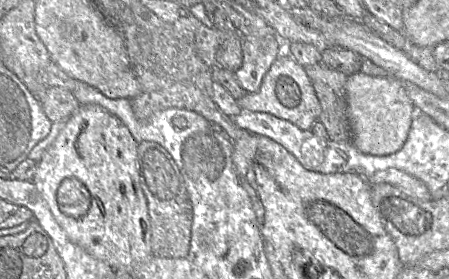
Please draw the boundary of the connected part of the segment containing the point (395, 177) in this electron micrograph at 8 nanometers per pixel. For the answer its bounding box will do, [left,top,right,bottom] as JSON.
[365,168,432,201]

